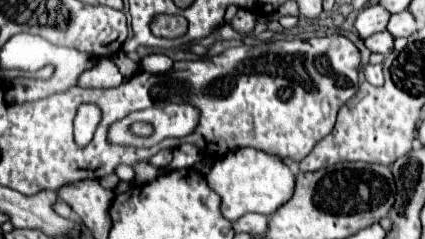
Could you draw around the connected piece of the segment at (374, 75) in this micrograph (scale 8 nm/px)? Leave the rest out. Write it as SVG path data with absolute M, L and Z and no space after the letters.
M368 64L368 66L364 68L364 78L366 78L372 86L382 86L382 84L384 84L384 72L382 72L382 66L380 66L380 64L376 64L376 66Z

